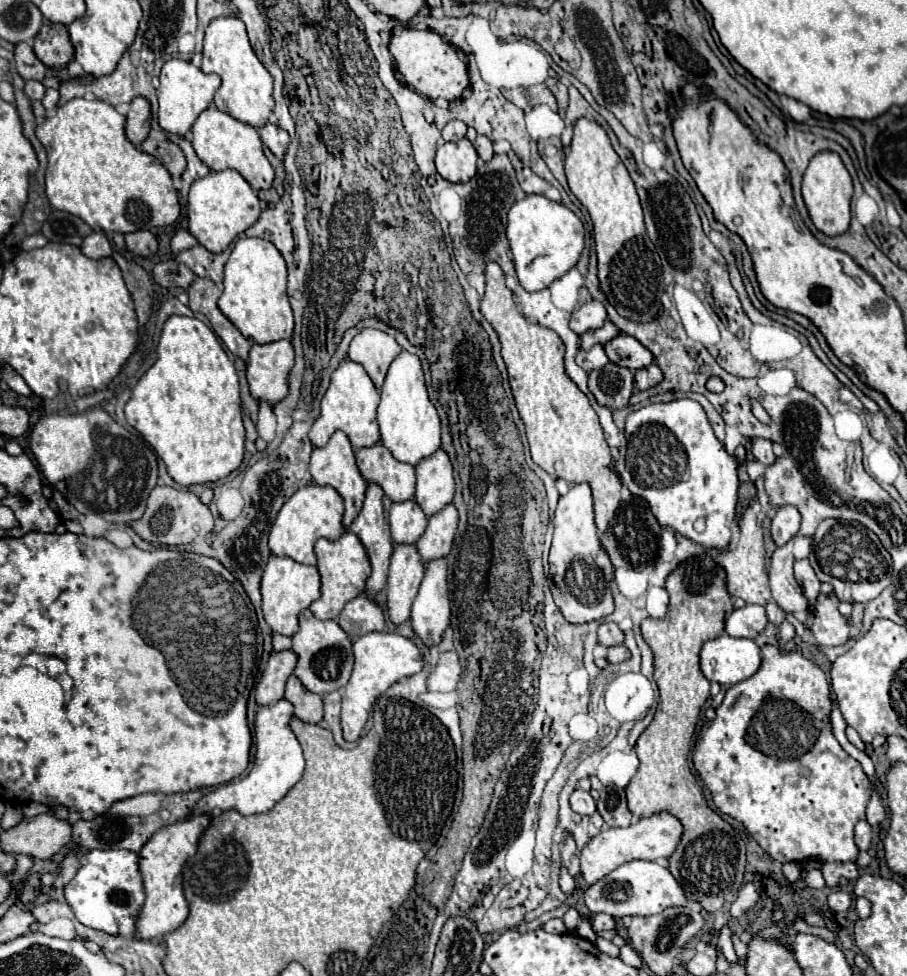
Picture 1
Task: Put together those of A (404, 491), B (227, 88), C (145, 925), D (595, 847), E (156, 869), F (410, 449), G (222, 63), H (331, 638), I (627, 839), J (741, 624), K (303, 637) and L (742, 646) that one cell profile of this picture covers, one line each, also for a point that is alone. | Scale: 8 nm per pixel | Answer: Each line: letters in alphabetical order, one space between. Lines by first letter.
A
B G
C E
D I
F
H K
J
L

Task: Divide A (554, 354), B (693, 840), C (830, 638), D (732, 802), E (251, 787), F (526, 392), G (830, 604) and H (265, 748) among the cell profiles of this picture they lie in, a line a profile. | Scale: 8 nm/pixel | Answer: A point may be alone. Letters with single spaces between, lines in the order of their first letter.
A F
B
C G
D
E H

